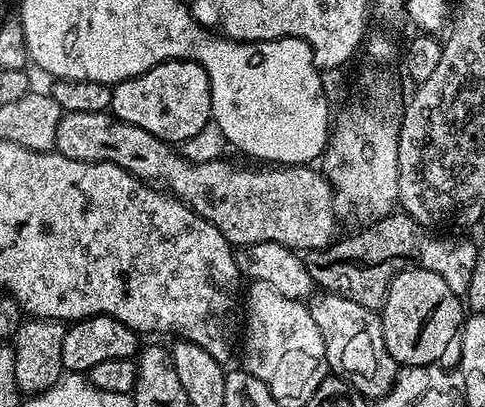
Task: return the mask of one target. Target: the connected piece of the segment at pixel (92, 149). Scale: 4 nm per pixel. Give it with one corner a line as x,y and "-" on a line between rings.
110,111
97,114
63,113
61,122
57,122
57,142
54,151
65,158
73,158
81,162
109,162
121,166
129,174
139,180
154,182
162,186
171,195
188,204
201,218
205,218
232,246
246,246
257,242
277,242
286,248
296,250
314,250
326,248
336,239
335,216
337,205
335,193
322,171
311,166
255,166
259,168
238,168
235,164
226,164
226,159
220,158
213,162
194,164
183,159
175,152
170,143
153,134
149,130
141,130
141,126
133,126
121,118
112,116

